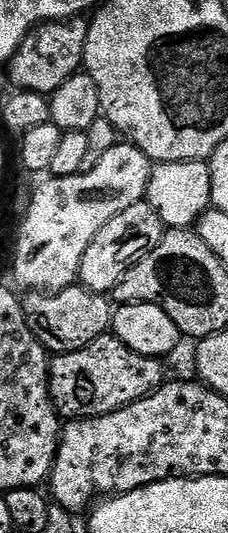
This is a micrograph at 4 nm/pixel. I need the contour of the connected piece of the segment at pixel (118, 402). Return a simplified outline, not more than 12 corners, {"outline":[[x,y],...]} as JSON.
{"outline":[[115,334],[51,357],[65,421],[105,416],[165,383]]}

